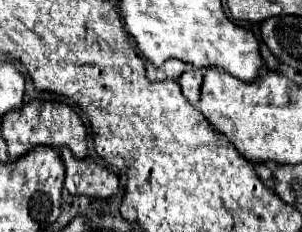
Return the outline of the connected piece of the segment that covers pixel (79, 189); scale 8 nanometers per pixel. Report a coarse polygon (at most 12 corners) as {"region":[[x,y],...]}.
{"region":[[67,147],[69,193],[105,199],[117,193],[117,175],[89,159],[77,159]]}

